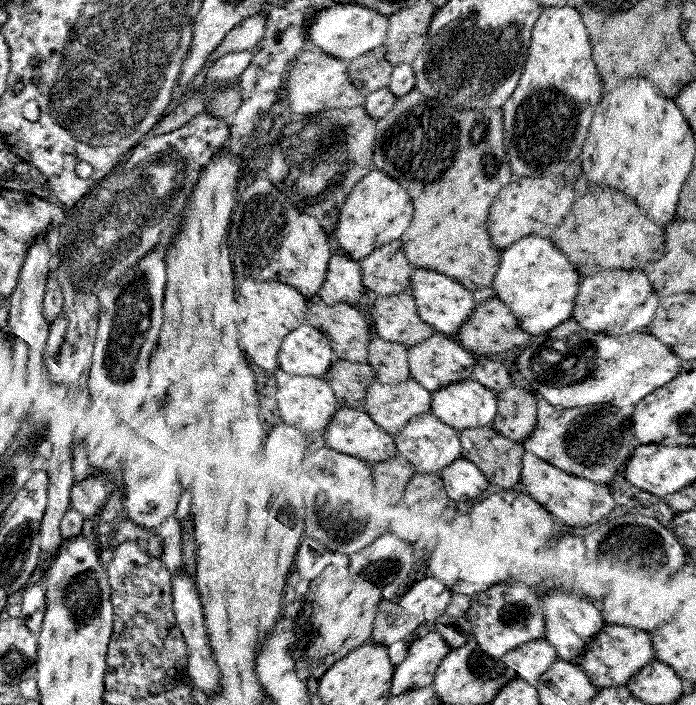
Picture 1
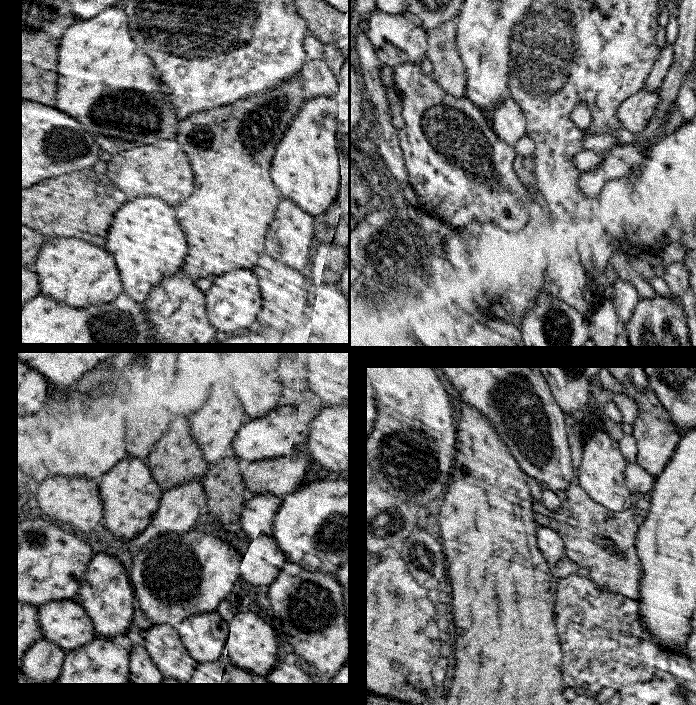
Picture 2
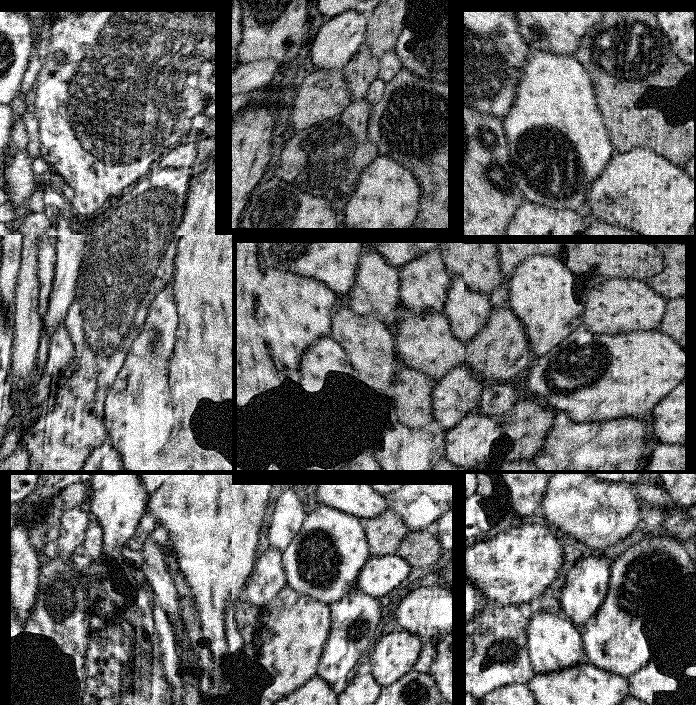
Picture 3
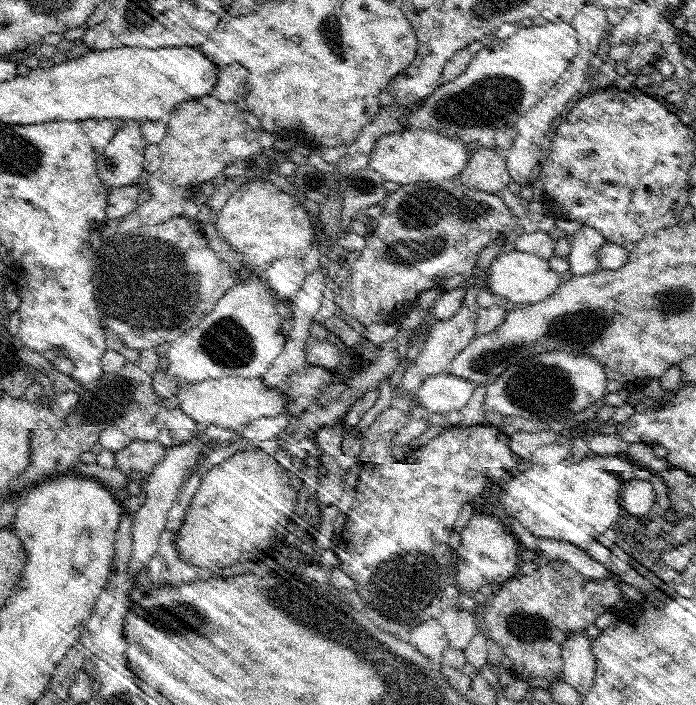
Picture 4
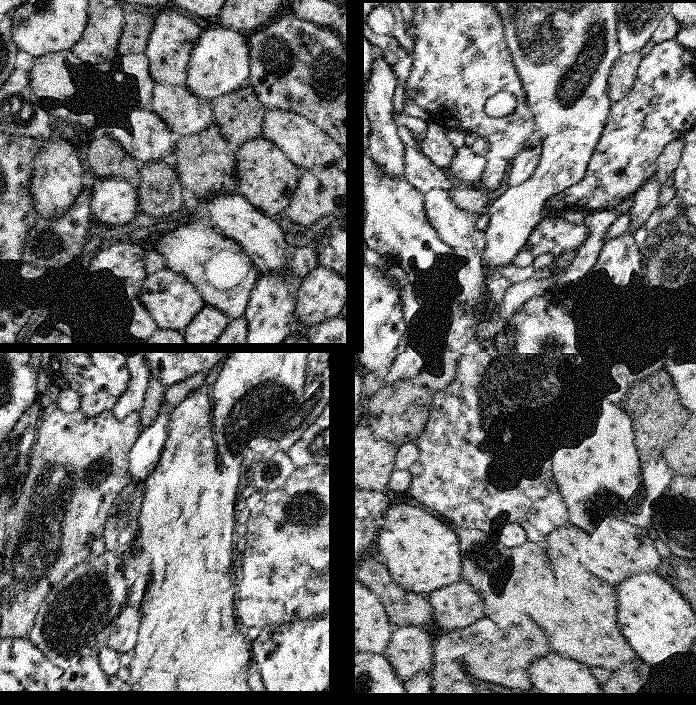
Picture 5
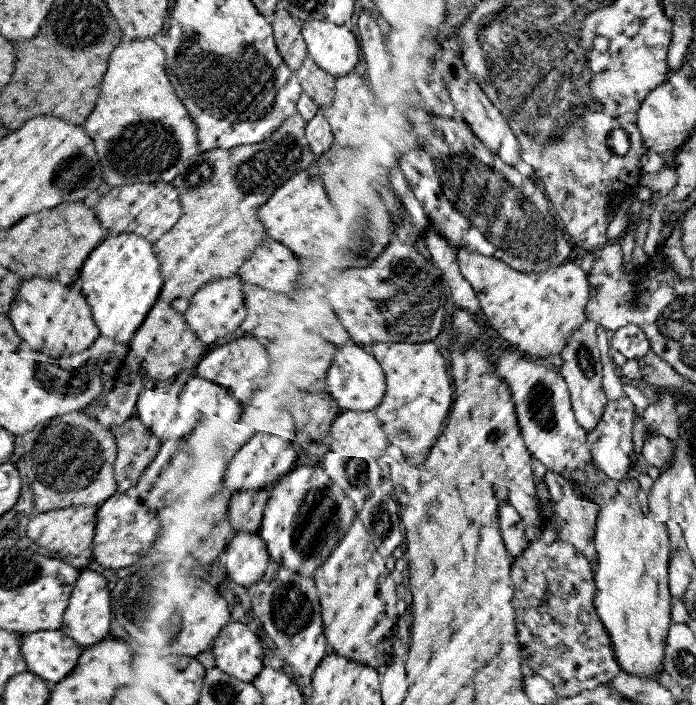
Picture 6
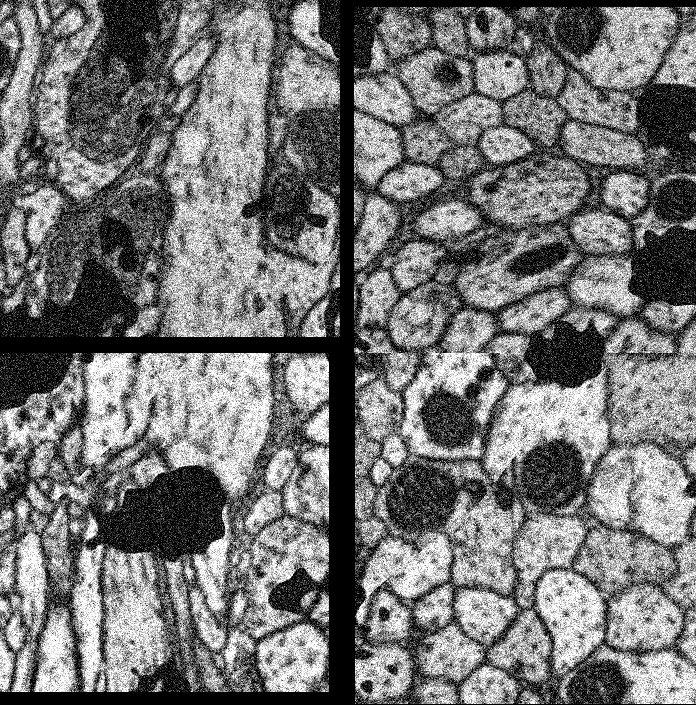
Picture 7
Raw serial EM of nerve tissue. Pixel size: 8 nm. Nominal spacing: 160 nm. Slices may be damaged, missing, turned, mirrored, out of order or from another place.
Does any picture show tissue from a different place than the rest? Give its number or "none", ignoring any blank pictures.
4

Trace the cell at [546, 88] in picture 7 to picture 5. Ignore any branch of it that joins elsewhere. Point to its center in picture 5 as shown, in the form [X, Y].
[240, 114]

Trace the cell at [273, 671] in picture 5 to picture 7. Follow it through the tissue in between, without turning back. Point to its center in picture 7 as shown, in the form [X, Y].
[290, 665]

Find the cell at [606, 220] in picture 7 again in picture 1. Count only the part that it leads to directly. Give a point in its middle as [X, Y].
[570, 618]

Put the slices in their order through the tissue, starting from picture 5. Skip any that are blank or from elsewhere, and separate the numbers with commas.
5, 2, 6, 1, 3, 7

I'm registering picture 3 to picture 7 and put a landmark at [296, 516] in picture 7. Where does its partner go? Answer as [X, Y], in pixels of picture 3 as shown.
[299, 579]

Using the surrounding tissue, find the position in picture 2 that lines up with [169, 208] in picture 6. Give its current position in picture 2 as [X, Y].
[187, 169]

